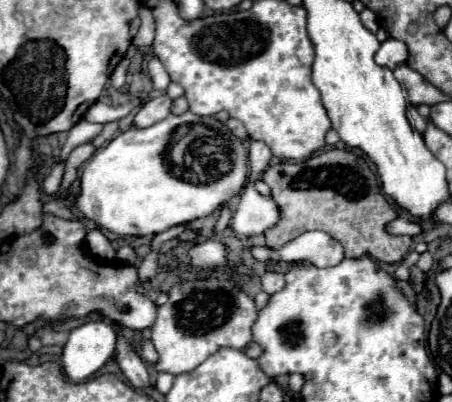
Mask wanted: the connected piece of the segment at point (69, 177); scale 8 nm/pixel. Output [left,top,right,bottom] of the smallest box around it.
[58,143,94,197]

